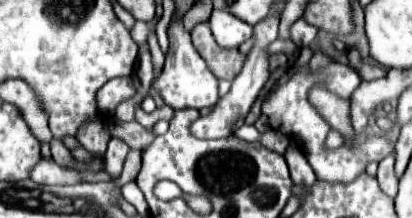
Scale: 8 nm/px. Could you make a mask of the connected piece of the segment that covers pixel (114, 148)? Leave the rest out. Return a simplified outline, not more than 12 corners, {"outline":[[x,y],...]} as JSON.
{"outline":[[109,141],[105,171],[113,179],[121,175],[129,145]]}

